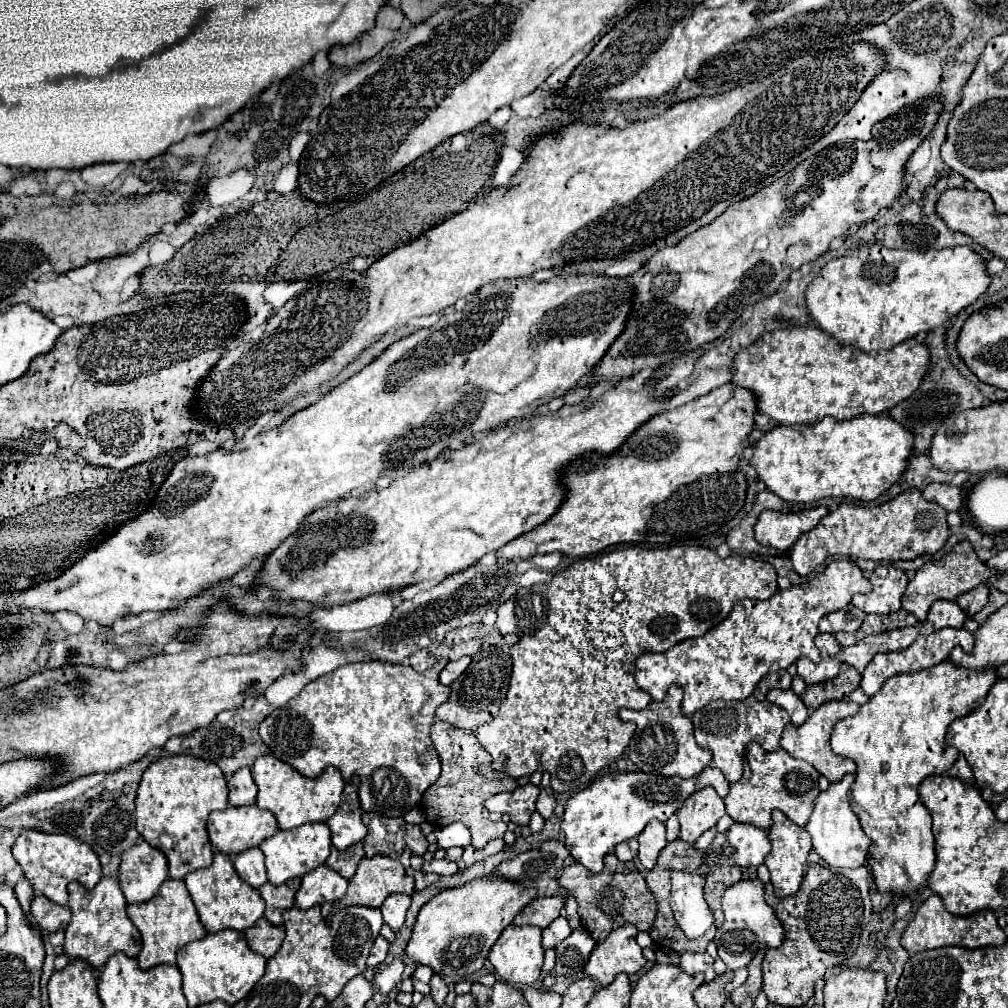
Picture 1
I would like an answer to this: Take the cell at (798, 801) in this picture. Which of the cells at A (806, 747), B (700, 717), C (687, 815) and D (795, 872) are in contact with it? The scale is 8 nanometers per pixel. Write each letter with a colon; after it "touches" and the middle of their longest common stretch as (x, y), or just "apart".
A: touches (800, 759)
B: touches (745, 754)
C: touches (725, 806)
D: touches (786, 817)

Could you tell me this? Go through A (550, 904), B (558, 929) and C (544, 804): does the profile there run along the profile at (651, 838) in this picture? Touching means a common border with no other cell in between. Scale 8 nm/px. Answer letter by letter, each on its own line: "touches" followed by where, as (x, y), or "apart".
A: apart
B: apart
C: apart

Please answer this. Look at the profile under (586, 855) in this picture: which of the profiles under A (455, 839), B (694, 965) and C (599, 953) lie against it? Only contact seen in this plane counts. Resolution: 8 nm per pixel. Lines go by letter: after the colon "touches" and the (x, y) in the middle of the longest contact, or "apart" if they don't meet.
A: apart
B: apart
C: apart

